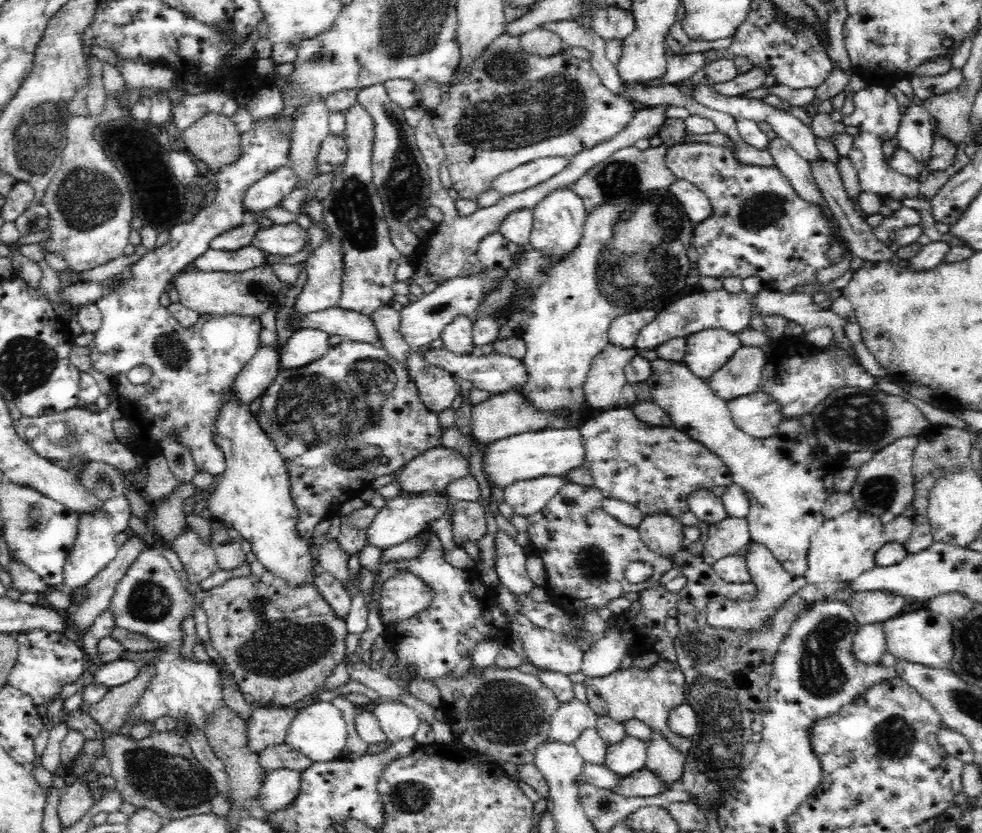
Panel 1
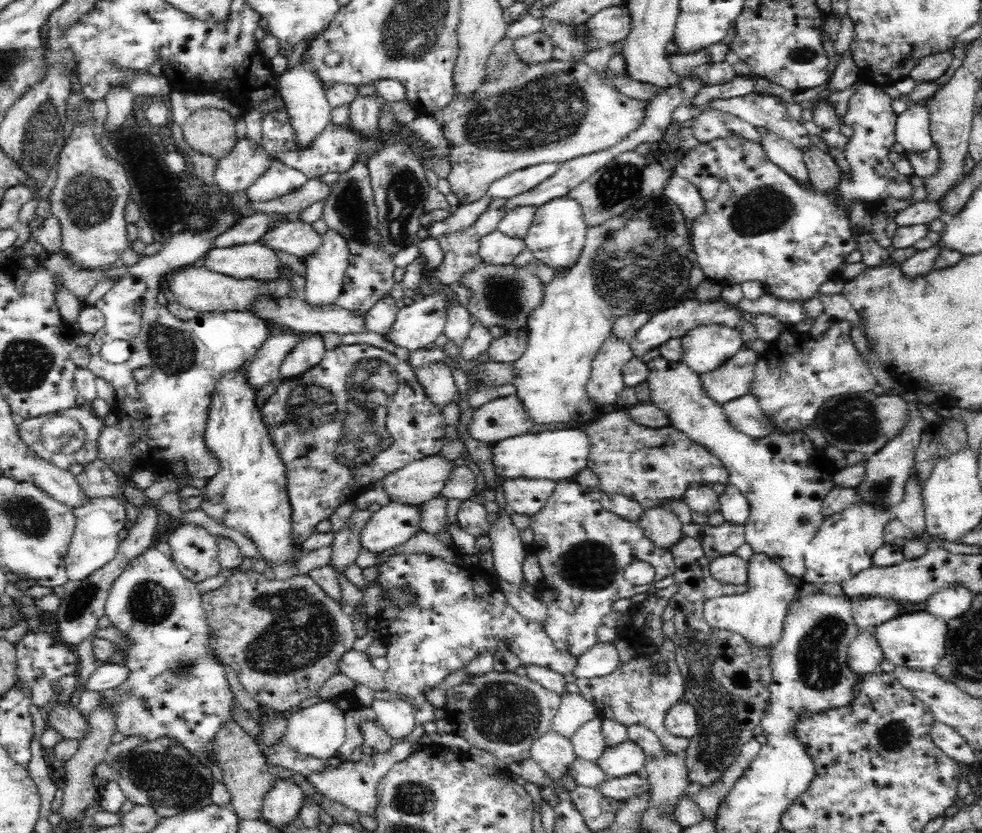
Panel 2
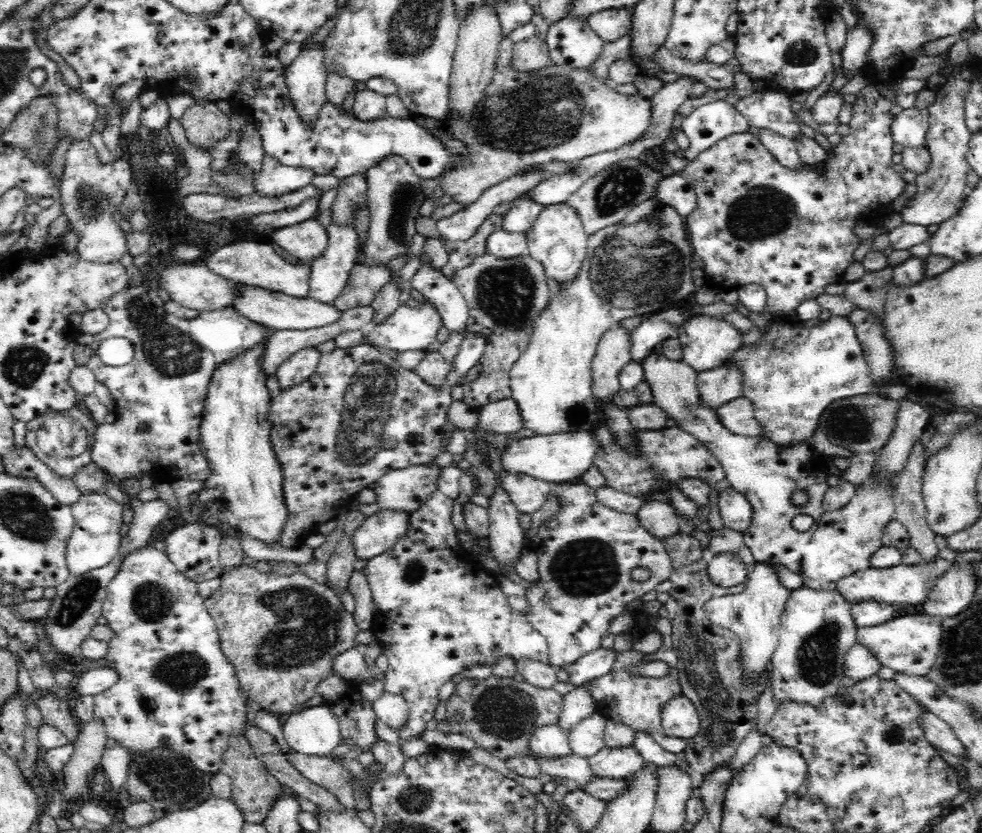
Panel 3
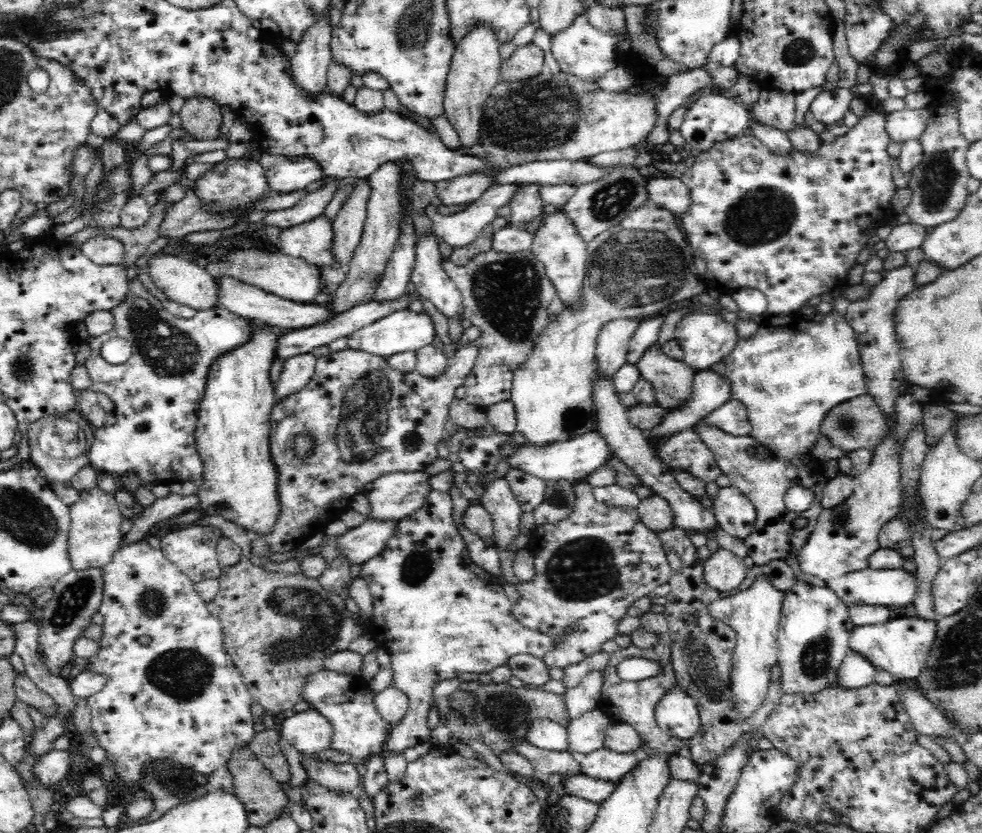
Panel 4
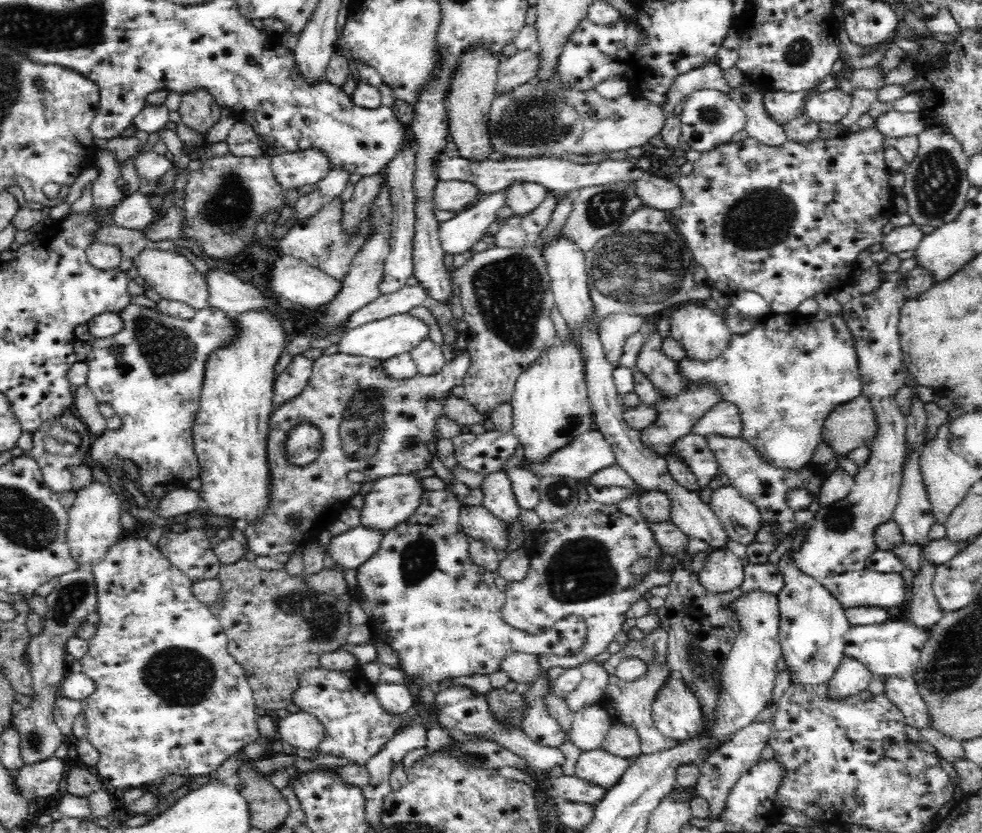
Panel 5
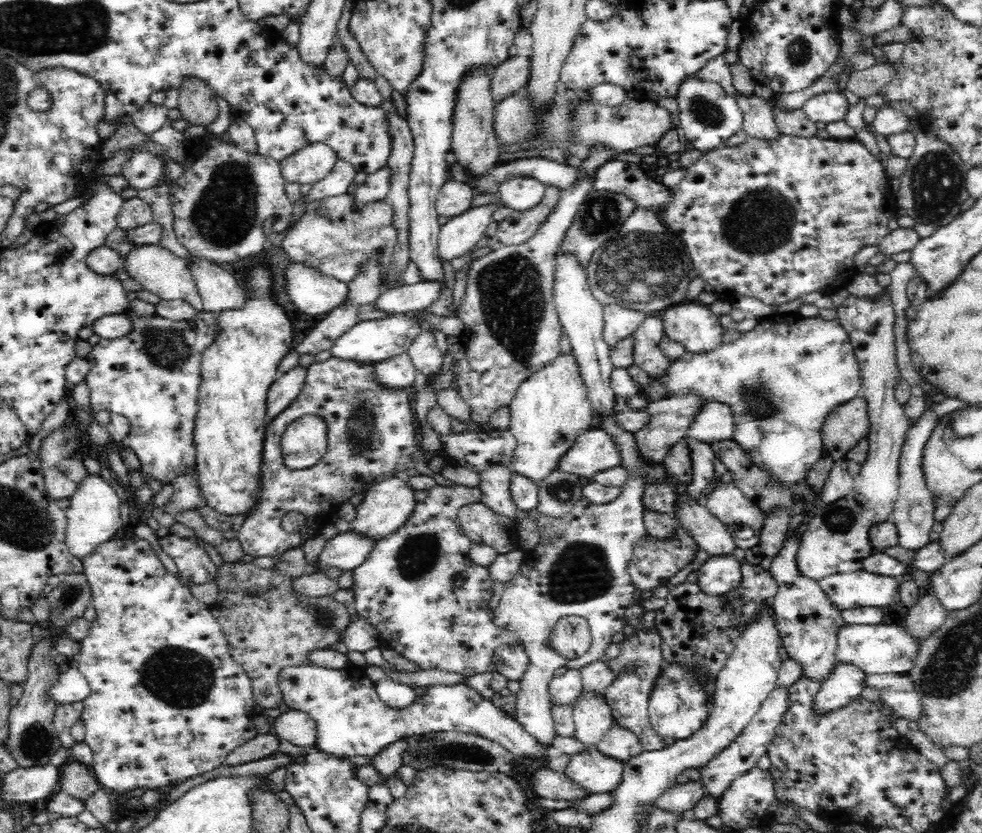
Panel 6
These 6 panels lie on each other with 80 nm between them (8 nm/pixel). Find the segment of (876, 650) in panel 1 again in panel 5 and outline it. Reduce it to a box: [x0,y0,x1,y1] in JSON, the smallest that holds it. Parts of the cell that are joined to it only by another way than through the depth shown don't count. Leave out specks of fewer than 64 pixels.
[828,656,875,701]

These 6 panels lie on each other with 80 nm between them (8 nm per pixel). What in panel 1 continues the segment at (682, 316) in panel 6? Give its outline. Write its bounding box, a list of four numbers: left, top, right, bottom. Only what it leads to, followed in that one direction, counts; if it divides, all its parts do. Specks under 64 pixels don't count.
[683,328,742,381]

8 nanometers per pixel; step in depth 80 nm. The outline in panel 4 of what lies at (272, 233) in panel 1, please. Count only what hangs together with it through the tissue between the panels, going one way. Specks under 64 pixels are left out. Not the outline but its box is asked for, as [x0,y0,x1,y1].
[279,215,333,265]

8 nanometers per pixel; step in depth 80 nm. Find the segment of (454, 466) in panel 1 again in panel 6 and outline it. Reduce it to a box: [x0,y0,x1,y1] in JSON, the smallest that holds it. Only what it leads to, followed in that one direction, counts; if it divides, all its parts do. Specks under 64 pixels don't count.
[349,475,416,542]

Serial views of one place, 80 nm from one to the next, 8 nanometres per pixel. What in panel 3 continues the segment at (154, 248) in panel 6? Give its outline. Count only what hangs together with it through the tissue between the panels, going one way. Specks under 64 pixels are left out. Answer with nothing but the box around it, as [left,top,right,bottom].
[158,264,236,310]

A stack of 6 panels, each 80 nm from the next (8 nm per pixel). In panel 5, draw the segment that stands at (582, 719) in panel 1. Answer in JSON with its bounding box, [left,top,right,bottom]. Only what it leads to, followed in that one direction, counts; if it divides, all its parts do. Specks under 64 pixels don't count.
[565,660,609,712]

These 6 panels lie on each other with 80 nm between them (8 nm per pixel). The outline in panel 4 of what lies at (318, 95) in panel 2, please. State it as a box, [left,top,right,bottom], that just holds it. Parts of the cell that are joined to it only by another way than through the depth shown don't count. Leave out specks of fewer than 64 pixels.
[289,11,332,96]

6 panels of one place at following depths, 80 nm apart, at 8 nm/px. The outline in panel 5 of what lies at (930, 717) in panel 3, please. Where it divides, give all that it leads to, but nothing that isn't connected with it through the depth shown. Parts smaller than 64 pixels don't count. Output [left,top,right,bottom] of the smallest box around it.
[884,677,930,728]

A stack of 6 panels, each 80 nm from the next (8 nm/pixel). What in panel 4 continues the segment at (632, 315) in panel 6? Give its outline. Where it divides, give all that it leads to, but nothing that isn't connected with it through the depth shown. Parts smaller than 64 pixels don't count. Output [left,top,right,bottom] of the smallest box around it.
[595,318,640,381]

